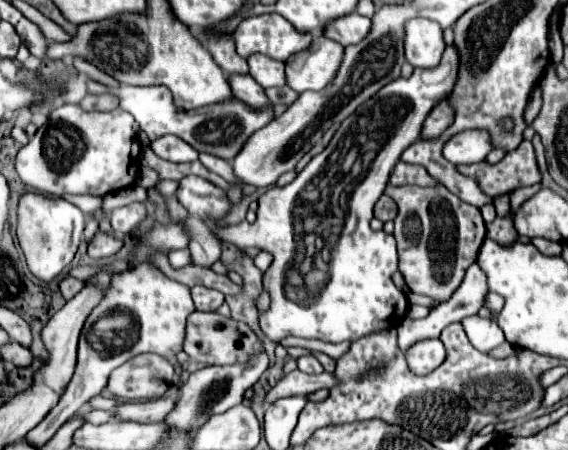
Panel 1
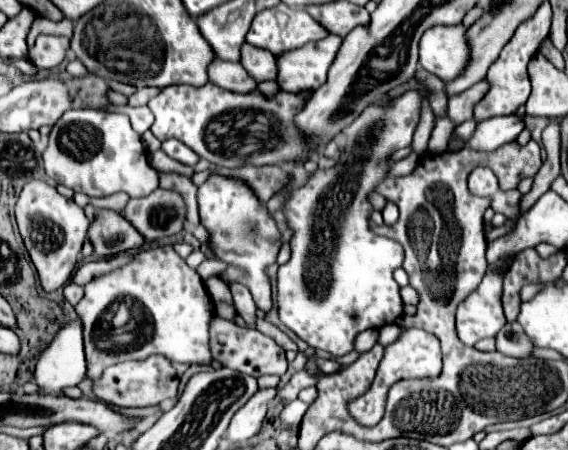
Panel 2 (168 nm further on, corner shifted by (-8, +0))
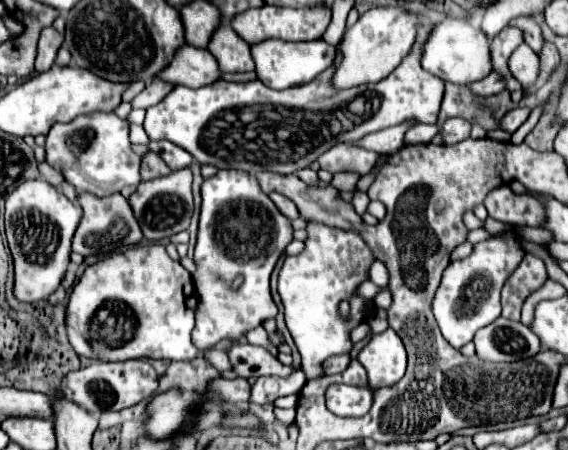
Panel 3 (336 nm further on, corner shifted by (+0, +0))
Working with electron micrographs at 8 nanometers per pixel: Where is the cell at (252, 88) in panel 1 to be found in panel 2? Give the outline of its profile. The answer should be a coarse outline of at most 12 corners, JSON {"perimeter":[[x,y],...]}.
{"perimeter":[[216,59],[208,67],[214,85],[252,93],[258,81],[240,63]]}

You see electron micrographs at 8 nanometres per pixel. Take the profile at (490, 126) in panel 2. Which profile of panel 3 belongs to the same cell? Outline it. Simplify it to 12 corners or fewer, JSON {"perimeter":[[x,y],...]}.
{"perimeter":[[516,107],[500,123],[514,133],[528,119],[528,107]]}

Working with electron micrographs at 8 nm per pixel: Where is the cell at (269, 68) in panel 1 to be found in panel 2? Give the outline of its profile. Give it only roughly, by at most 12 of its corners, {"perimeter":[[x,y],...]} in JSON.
{"perimeter":[[244,43],[240,63],[256,81],[276,81],[276,57]]}

